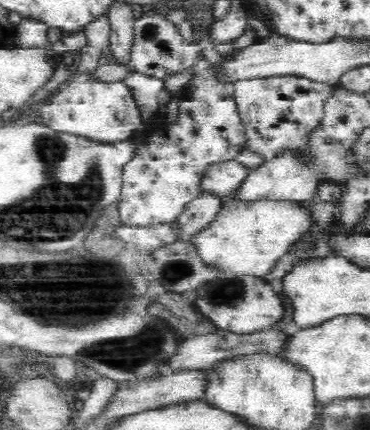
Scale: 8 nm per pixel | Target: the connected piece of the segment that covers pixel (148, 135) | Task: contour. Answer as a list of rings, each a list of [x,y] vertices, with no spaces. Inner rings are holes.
[[[198,54],[189,67],[189,80],[177,94],[171,94],[171,101],[161,105],[153,112],[148,123],[143,125],[143,130],[138,133],[135,154],[123,166],[122,190],[118,200],[118,209],[124,225],[129,227],[147,227],[158,223],[175,221],[183,214],[186,206],[197,198],[201,190],[201,182],[207,172],[216,165],[236,161],[243,149],[247,148],[247,134],[239,108],[234,100],[234,90],[215,72],[215,65],[209,64]],[[173,107],[177,116],[170,120],[165,110]]]

